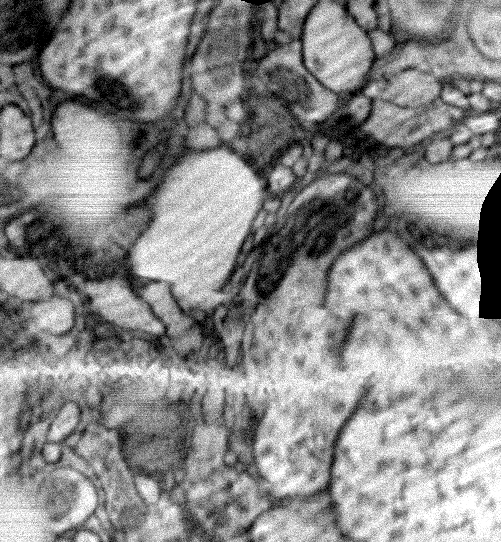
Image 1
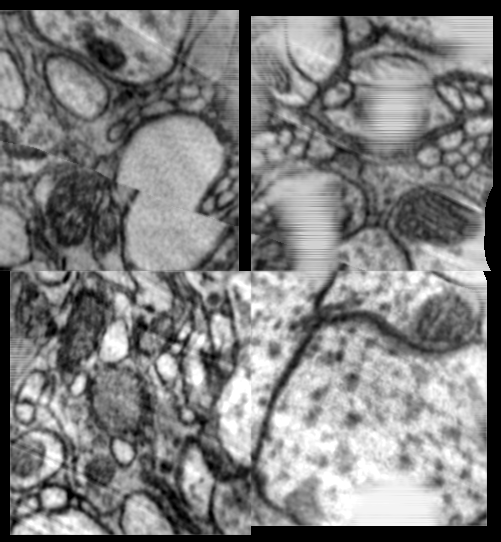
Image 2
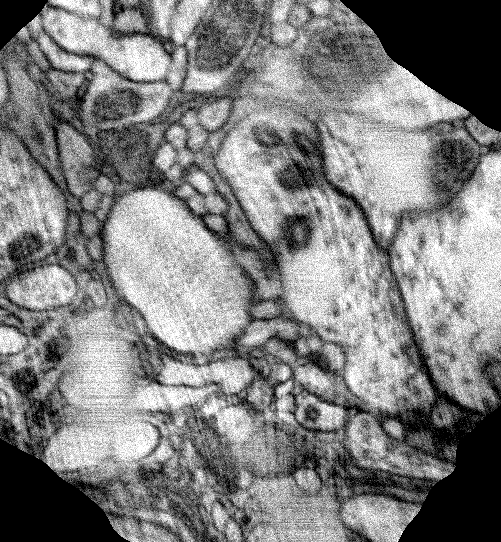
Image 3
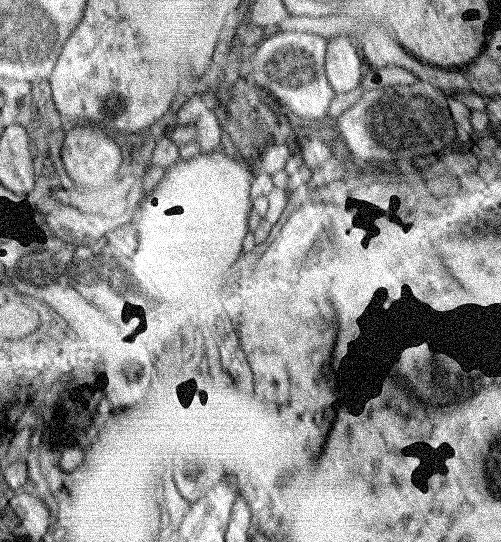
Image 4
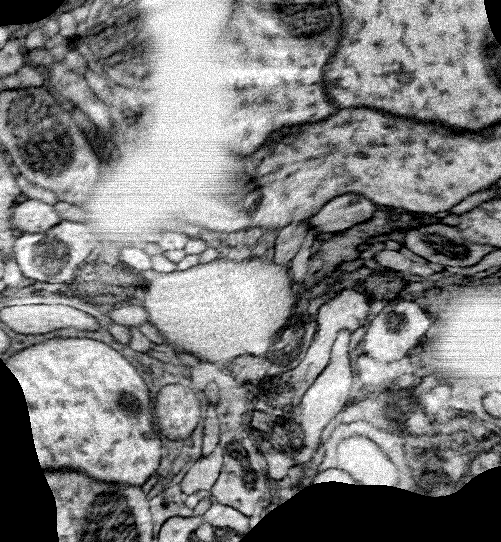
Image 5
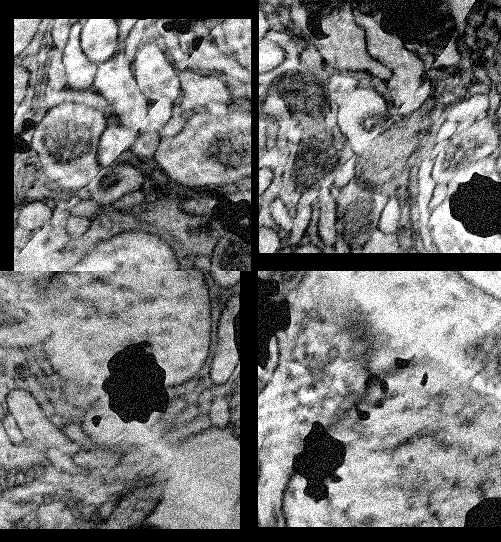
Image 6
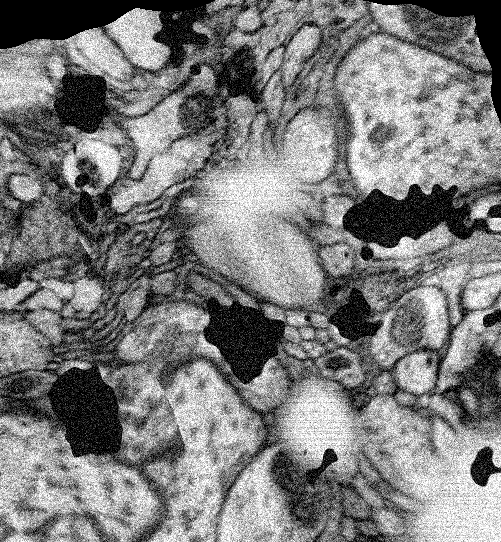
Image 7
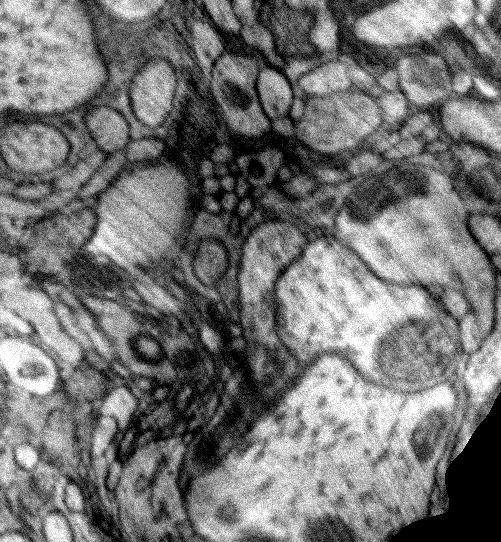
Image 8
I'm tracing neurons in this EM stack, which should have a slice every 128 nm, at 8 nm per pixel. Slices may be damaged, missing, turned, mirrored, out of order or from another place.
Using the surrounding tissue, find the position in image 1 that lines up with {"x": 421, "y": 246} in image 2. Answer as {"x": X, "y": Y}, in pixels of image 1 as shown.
{"x": 432, "y": 255}

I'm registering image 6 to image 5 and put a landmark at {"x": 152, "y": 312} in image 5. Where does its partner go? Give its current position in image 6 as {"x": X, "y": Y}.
{"x": 224, "y": 429}

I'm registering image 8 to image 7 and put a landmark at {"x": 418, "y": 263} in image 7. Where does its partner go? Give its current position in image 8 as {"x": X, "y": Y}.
{"x": 189, "y": 73}

